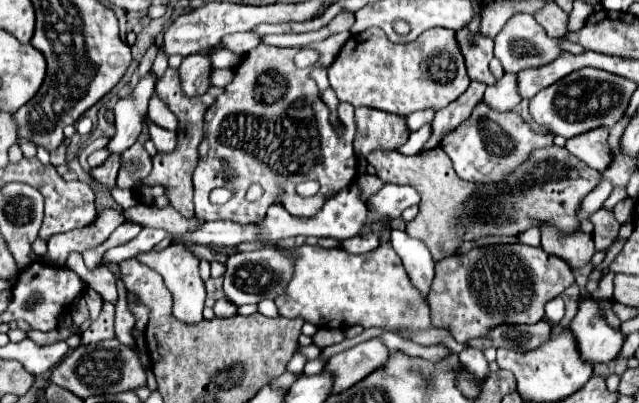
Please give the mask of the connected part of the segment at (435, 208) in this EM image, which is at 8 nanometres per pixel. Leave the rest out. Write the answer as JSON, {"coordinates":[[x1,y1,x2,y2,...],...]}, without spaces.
{"coordinates":[[441,147,407,157,397,151,373,151,367,161,387,183,411,185,419,191,419,213,407,223,407,235,427,245,433,261,441,261,457,253,461,243,485,235,519,235,533,225,551,225,559,233,571,233,579,227,577,213,581,201,601,179,601,173,573,157,565,147,535,149,521,167,517,167,501,185,475,185,457,177,449,157]]}

